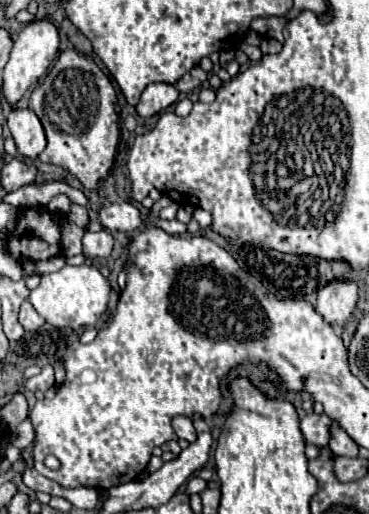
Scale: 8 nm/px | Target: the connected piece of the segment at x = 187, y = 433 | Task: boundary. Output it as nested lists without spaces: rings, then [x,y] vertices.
[[[177,415],[177,417],[173,417],[171,423],[173,423],[173,429],[175,429],[177,437],[183,437],[187,441],[195,441],[197,433],[195,433],[195,427],[193,427],[193,423],[187,415]]]

